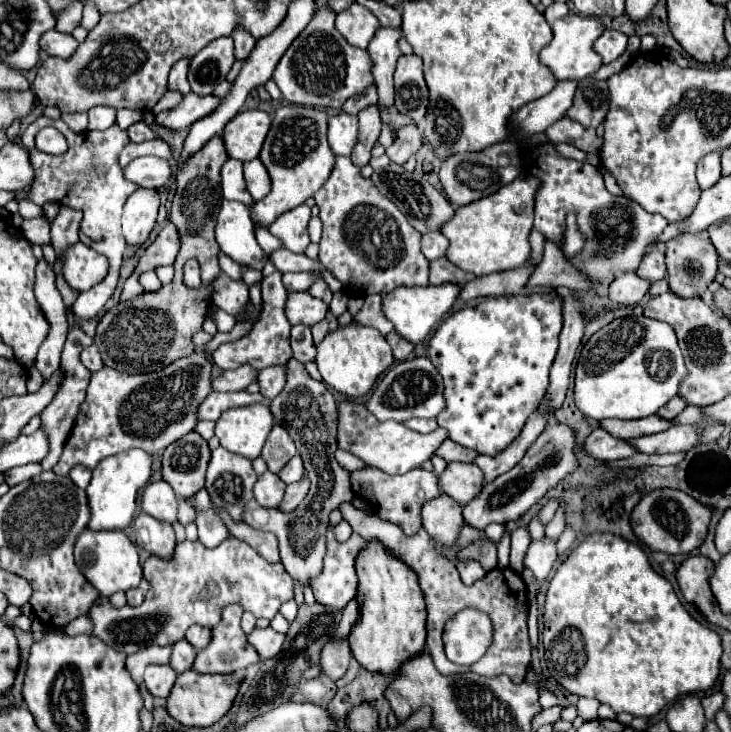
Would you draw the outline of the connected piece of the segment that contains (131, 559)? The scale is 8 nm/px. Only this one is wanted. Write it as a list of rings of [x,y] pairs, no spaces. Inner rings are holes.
[[[83,531],[75,543],[75,563],[87,581],[101,593],[101,597],[111,597],[119,591],[129,591],[139,587],[143,573],[137,555],[137,547],[127,539],[123,531]]]

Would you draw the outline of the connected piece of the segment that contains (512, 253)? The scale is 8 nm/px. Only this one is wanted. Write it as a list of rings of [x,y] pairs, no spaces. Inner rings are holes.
[[[523,173],[515,181],[501,187],[501,191],[479,199],[477,203],[469,203],[469,207],[459,207],[455,217],[445,225],[445,229],[441,229],[451,243],[447,259],[475,275],[523,267],[531,253],[529,233],[533,231],[533,207],[539,187],[541,181],[535,175]]]

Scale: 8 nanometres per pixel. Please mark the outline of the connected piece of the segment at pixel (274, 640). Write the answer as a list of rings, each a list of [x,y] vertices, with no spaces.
[[[267,627],[267,629],[253,629],[253,633],[247,639],[257,649],[261,659],[273,659],[275,655],[281,653],[285,635]]]

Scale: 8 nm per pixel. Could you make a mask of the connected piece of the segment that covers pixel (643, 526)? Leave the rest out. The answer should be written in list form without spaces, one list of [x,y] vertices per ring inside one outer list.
[[[655,489],[647,493],[631,513],[633,533],[651,549],[663,553],[691,553],[707,535],[711,511],[679,489]]]

